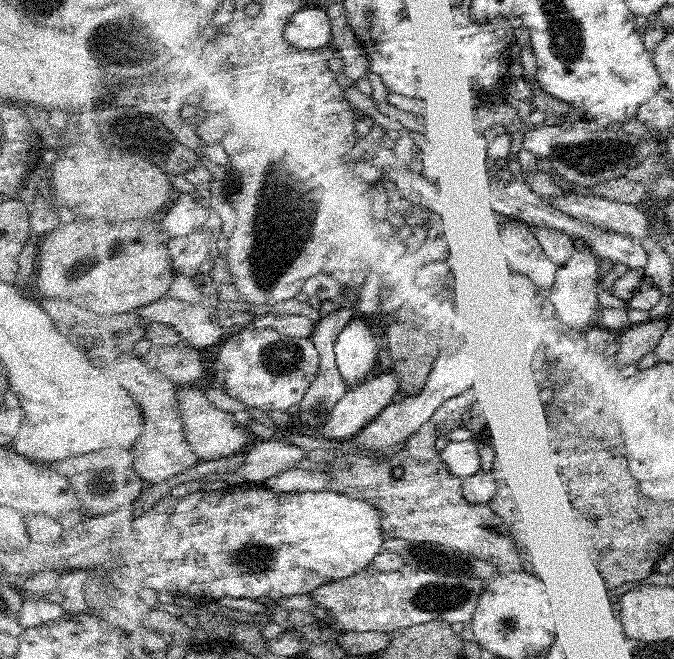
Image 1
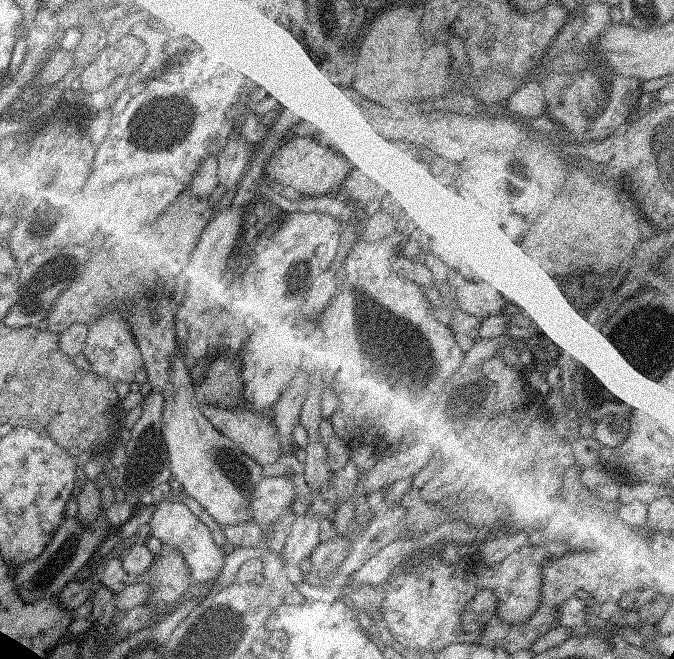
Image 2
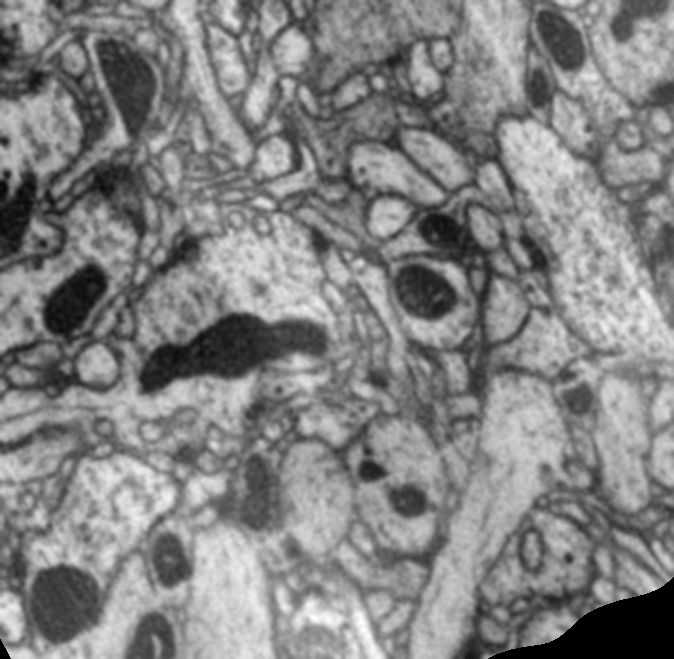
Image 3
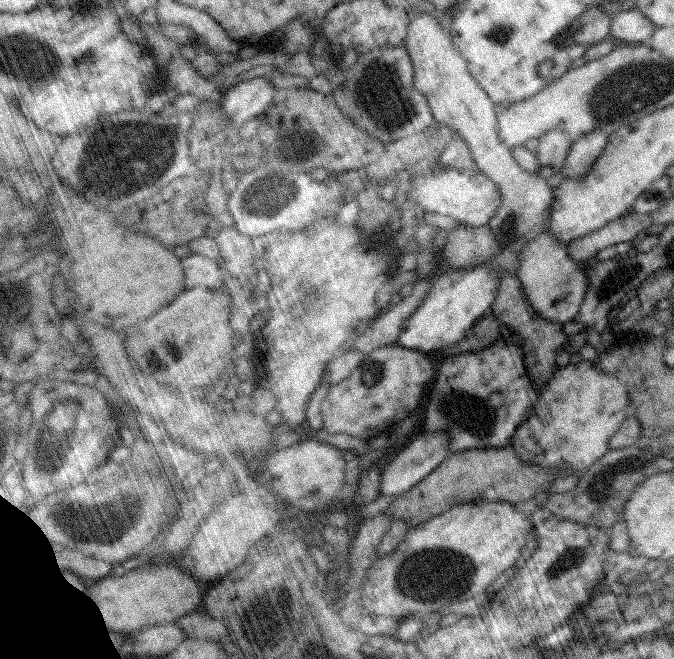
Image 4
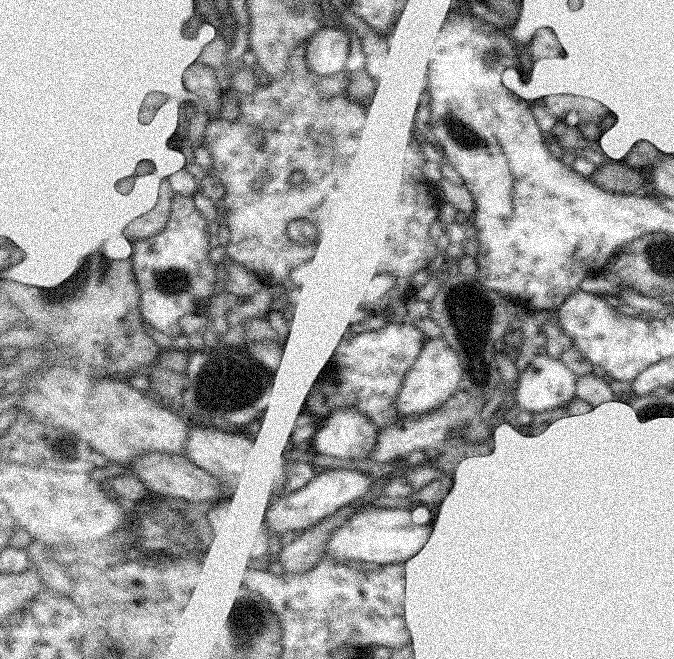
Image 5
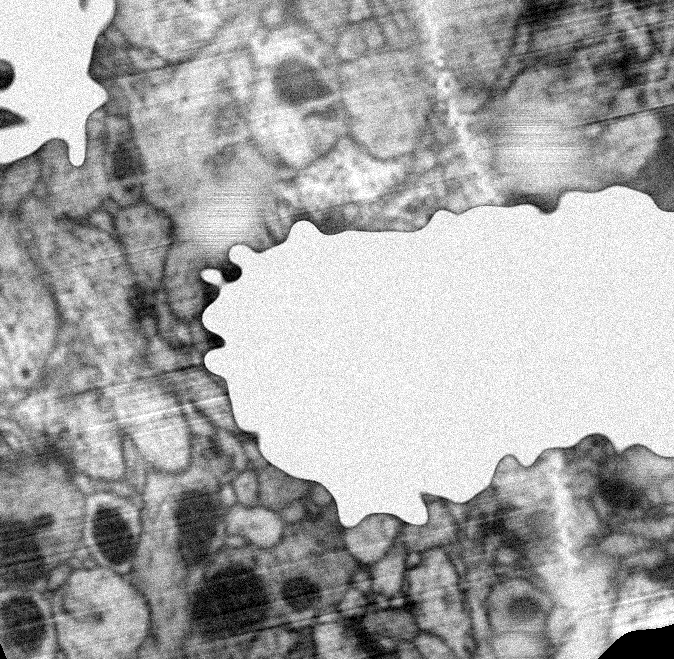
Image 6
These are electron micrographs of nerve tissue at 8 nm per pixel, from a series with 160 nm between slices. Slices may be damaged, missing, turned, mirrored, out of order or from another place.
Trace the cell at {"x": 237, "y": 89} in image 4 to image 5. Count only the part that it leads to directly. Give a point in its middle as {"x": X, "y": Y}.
{"x": 328, "y": 51}

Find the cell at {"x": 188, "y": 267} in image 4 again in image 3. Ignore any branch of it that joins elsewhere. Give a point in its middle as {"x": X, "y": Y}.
{"x": 337, "y": 424}

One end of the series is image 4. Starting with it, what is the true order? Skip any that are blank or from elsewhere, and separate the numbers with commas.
4, 2, 1, 3, 6, 5

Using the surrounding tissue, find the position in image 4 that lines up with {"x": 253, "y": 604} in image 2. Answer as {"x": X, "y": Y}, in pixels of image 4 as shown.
{"x": 556, "y": 108}

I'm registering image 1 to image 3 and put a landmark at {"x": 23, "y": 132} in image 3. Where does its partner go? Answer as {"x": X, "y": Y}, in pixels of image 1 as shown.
{"x": 600, "y": 36}

